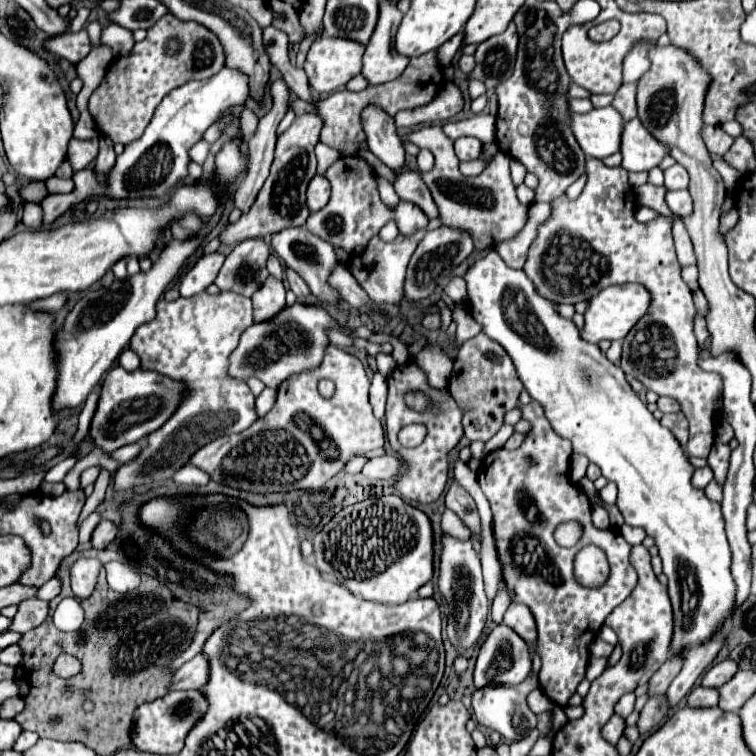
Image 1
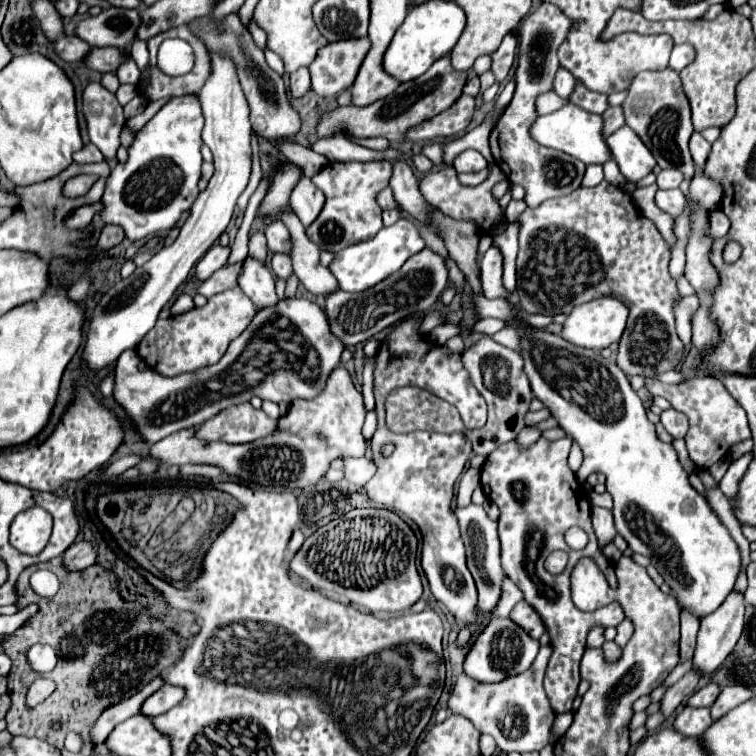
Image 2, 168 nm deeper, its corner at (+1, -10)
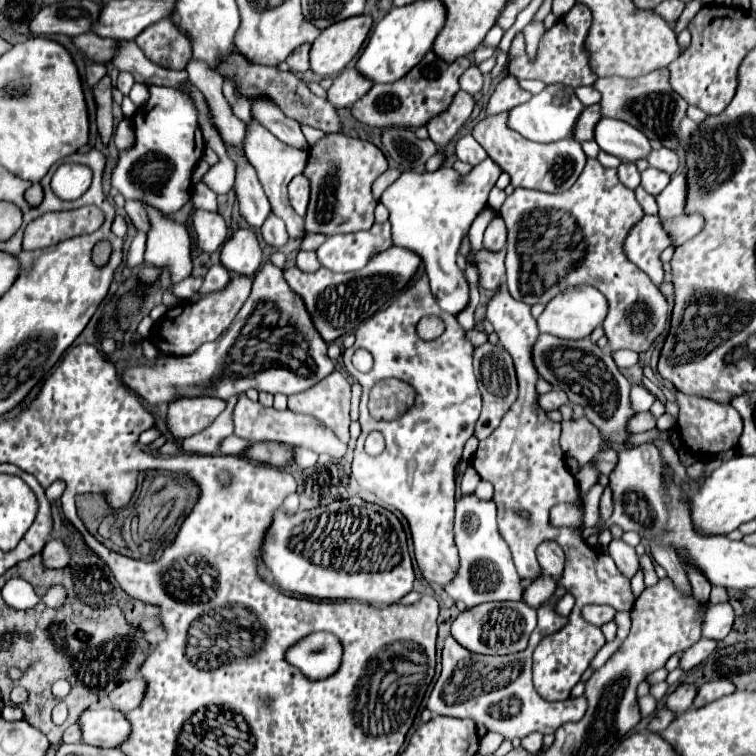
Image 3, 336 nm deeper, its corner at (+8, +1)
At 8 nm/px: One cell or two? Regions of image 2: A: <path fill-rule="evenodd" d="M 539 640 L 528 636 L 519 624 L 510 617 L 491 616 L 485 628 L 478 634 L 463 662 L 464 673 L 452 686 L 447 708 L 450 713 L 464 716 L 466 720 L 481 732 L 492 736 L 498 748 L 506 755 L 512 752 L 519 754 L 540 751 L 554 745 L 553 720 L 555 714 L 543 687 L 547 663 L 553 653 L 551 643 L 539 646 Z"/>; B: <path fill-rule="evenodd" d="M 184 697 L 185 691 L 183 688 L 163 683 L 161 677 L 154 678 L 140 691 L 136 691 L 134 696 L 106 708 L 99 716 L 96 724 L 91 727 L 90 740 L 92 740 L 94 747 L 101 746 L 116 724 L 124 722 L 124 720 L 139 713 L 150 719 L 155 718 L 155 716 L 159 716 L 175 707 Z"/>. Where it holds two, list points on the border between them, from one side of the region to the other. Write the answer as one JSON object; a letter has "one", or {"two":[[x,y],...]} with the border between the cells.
{"A":{"two":[[540,646],[528,668],[498,682],[479,682],[464,673]]},"B":{"two":[[164,683],[140,704],[138,710],[140,712]]}}

